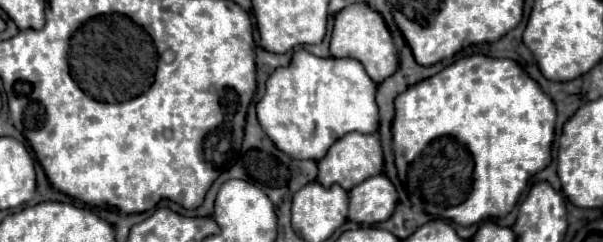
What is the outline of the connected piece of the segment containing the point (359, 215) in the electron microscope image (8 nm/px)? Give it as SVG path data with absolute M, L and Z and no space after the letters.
M381 173L349 191L349 219L355 223L381 223L391 217L397 203L393 183Z

